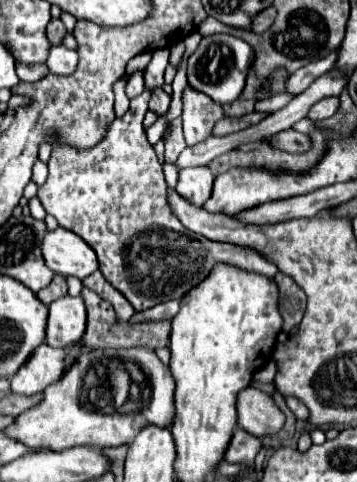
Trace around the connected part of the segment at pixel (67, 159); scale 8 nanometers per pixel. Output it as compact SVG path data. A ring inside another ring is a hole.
M169 48L155 50L145 68L143 94L131 100L131 108L123 118L115 118L107 126L107 136L95 148L71 148L59 136L51 136L55 144L47 162L49 176L37 192L47 214L55 216L61 228L79 234L97 252L99 270L137 312L167 300L179 300L211 272L215 262L229 262L269 278L279 272L271 260L263 260L251 248L227 250L223 242L195 242L193 232L179 226L175 216L167 216L171 212L167 206L167 184L143 128L149 90L163 86L167 64Z

